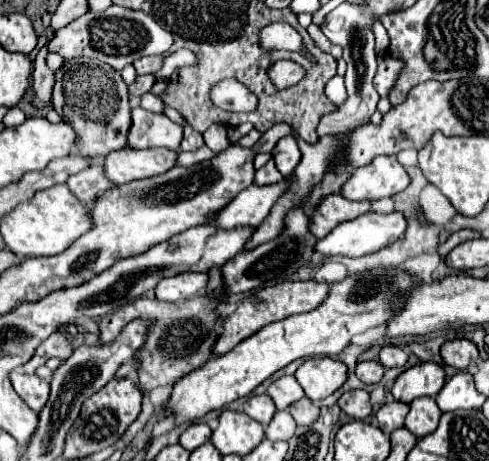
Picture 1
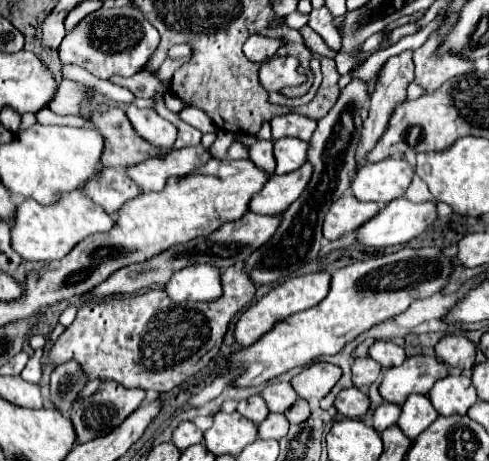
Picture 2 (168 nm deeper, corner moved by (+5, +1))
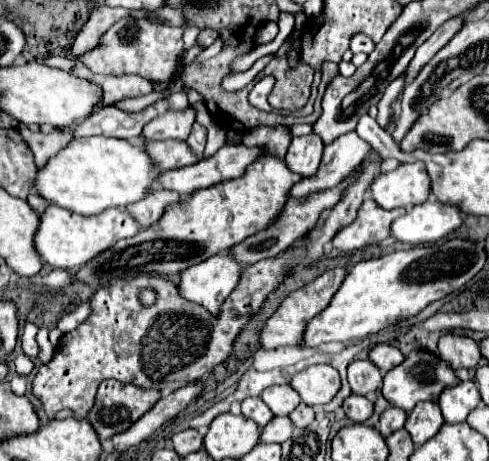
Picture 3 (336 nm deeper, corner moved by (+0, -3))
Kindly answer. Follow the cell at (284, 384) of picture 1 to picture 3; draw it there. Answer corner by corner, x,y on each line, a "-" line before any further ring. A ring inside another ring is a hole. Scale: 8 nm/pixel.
274,385
262,391
262,401
274,415
290,415
300,403
300,395
290,385

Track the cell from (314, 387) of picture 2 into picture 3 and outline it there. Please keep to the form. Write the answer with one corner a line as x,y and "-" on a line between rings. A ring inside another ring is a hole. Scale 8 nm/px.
310,365
296,373
290,383
306,405
324,405
340,389
340,375
330,365

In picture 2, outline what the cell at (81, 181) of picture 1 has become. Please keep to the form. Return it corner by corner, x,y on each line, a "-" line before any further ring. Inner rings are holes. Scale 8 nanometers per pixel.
103,167
103,173
99,173
99,177
95,177
95,181
89,181
87,185
83,185
81,193
85,197
93,197
93,201
97,205
101,205
105,213
113,215
115,211
119,211
119,207
125,201
133,199
141,191
123,171

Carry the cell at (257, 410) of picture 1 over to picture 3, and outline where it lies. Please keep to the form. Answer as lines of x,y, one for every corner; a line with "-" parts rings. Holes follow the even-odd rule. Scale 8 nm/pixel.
248,397
242,401
242,415
256,421
258,427
264,427
274,415
268,409
268,405
260,397

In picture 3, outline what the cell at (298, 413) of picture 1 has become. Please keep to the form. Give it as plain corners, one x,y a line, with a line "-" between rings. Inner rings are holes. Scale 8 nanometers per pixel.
300,403
300,405
292,411
290,419
292,419
292,423
294,423
296,427
308,427
308,425
314,421
314,411
312,411
312,407
308,407
306,403

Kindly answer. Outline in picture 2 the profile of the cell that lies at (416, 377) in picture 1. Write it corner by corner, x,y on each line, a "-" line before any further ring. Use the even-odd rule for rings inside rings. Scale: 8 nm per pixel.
407,357
403,365
391,367
385,373
385,379
379,385
379,393
385,401
403,405
411,393
427,395
439,379
447,377
447,373
447,365
437,361
435,357

